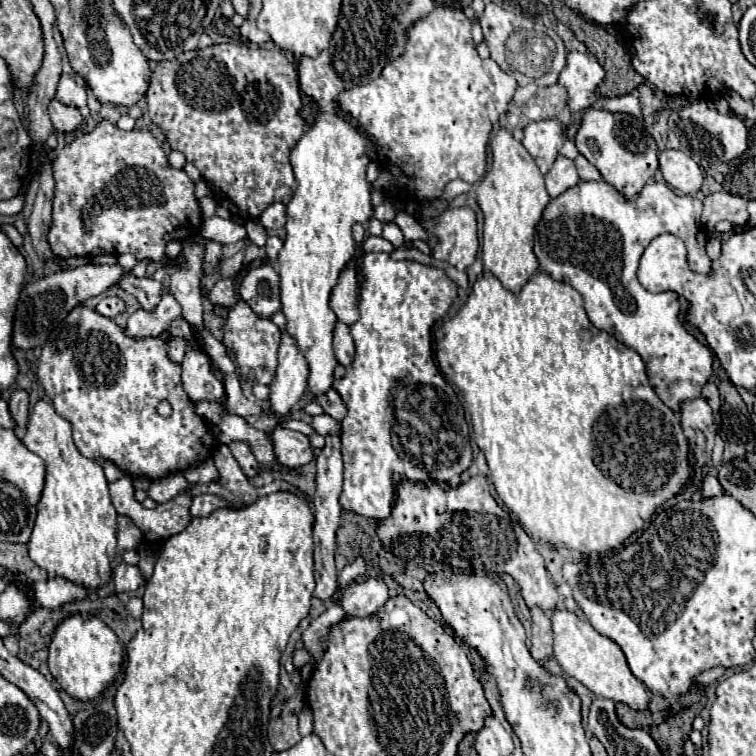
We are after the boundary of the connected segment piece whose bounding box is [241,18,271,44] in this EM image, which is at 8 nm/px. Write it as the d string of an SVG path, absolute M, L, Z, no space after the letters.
M247 18L247 20L243 22L243 26L241 26L241 36L247 38L249 42L253 42L253 44L265 44L265 42L271 40L271 38L267 36L267 32L261 32L261 30L255 26L255 20L253 20L253 18Z

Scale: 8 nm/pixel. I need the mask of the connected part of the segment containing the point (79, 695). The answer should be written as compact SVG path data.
M71 614L63 620L59 620L55 624L55 630L51 634L51 644L49 644L49 670L53 674L53 678L61 684L61 688L77 698L77 700L93 700L95 696L99 696L105 688L105 684L113 682L113 678L117 676L117 672L121 670L121 662L123 662L123 646L117 638L117 634L99 618L99 616L89 616L83 618L81 614Z

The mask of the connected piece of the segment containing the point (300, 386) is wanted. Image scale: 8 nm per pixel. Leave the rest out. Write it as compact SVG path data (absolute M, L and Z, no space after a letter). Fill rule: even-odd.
M280 311L271 320L281 328L281 344L279 344L277 376L271 382L269 402L271 402L271 412L277 416L283 416L303 396L307 388L309 368L307 368L305 356L299 352L299 346L295 344L295 338L285 330L287 318Z

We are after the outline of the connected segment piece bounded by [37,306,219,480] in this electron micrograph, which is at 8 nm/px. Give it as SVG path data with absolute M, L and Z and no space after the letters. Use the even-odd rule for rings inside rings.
M75 306L65 318L65 326L55 330L47 340L39 358L37 376L57 414L73 424L73 440L83 456L111 460L133 478L145 476L157 480L171 472L183 472L217 452L219 440L213 436L207 422L195 414L193 402L181 386L181 366L167 358L165 344L163 338L127 338L111 318L105 318L87 306ZM161 400L169 400L173 406L169 418L157 414L157 404Z

